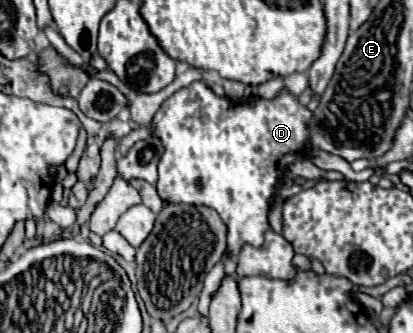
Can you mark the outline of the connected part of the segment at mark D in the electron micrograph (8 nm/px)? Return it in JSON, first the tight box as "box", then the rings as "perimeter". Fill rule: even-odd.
{"box":[151,81,311,257],"perimeter":[[[203,81],[191,83],[183,91],[177,91],[173,97],[169,97],[151,121],[153,135],[165,145],[165,153],[159,161],[157,181],[161,199],[169,203],[207,205],[215,209],[227,223],[227,247],[233,257],[241,251],[243,243],[261,247],[263,235],[269,229],[267,213],[275,195],[275,185],[287,167],[305,153],[307,119],[311,119],[311,111],[299,105],[297,97],[293,97],[287,89],[283,89],[281,95],[273,101],[257,97],[253,103],[247,103],[245,99],[231,101],[227,97],[217,97]],[[197,179],[201,179],[201,187],[195,185]]]}

